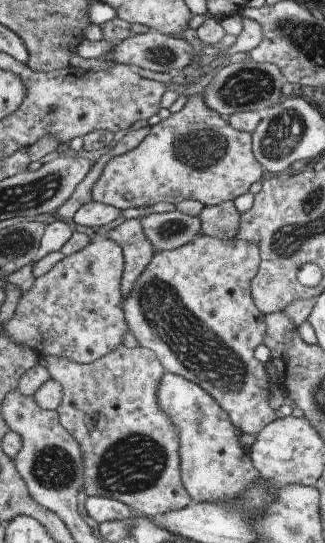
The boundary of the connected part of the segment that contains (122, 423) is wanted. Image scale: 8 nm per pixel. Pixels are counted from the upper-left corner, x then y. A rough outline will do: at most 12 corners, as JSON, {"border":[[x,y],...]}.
{"border":[[120,344],[40,357],[62,383],[83,492],[154,517],[186,507],[165,369]]}

